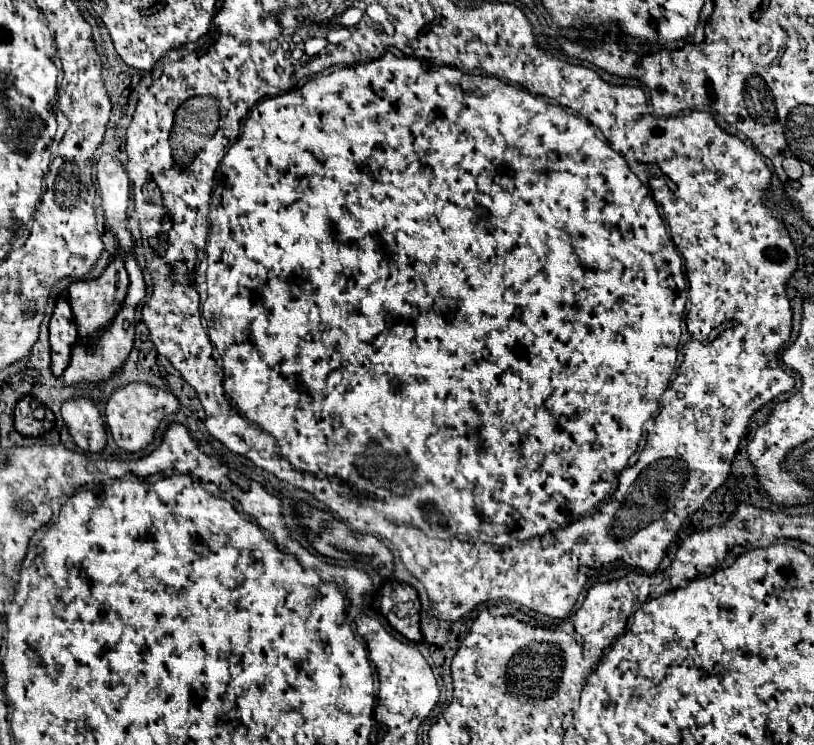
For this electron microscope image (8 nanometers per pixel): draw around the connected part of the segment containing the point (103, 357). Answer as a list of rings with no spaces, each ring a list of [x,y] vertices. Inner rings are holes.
[[[130,252],[126,256],[126,270],[128,270],[128,276],[130,276],[130,288],[128,288],[128,296],[124,300],[124,306],[120,308],[114,324],[110,328],[106,328],[106,332],[102,332],[102,336],[98,336],[98,344],[94,344],[94,352],[86,352],[86,348],[82,348],[82,344],[74,346],[70,366],[66,368],[66,372],[62,376],[64,386],[76,386],[76,384],[82,384],[82,382],[98,384],[98,382],[110,380],[116,372],[122,370],[128,354],[132,352],[132,346],[134,346],[134,326],[136,326],[136,322],[134,322],[134,310],[136,310],[138,302],[146,296],[144,278],[142,278],[142,272],[140,272],[140,268],[136,264],[134,252]]]

